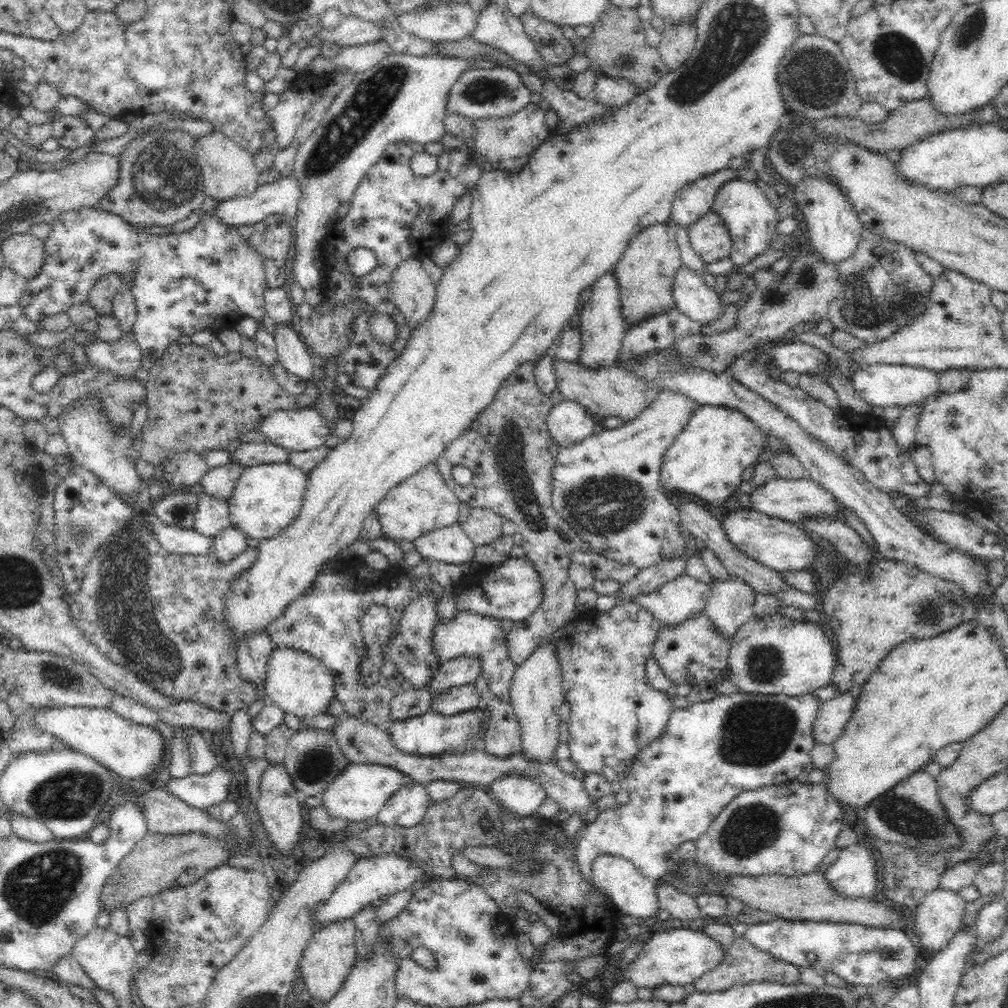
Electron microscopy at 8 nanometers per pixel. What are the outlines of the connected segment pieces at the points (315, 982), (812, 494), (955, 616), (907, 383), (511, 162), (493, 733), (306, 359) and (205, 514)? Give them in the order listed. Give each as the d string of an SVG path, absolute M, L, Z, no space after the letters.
M340 918L320 926L310 937L300 960L299 975L304 980L308 993L320 1002L328 1003L344 985L349 971L357 958L355 926L353 918Z
M774 478L769 482L758 486L756 490L748 494L749 509L760 512L768 517L780 518L781 520L796 524L798 521L809 517L836 517L839 516L839 503L833 499L832 494L824 491L822 486L818 486L809 478L798 480Z
M878 558L868 567L846 574L820 595L825 622L832 628L838 646L831 684L842 693L866 682L896 644L932 638L963 622L960 603L965 594L960 585L896 560Z
M877 364L852 371L851 388L855 393L872 406L898 406L903 408L911 404L922 403L926 397L939 390L940 372L920 368L919 366Z
M530 103L512 116L487 118L473 121L476 131L474 151L482 159L492 163L494 169L517 172L528 162L532 152L548 139L551 128L544 122L545 110L538 104Z
M487 688L480 690L481 707L489 714L482 744L493 756L508 757L522 753L521 730L518 717L508 700L496 699Z
M275 322L272 332L276 341L276 358L286 371L309 380L315 361L308 346L288 322Z
M200 491L193 530L208 537L215 537L232 526L228 500L212 497Z

